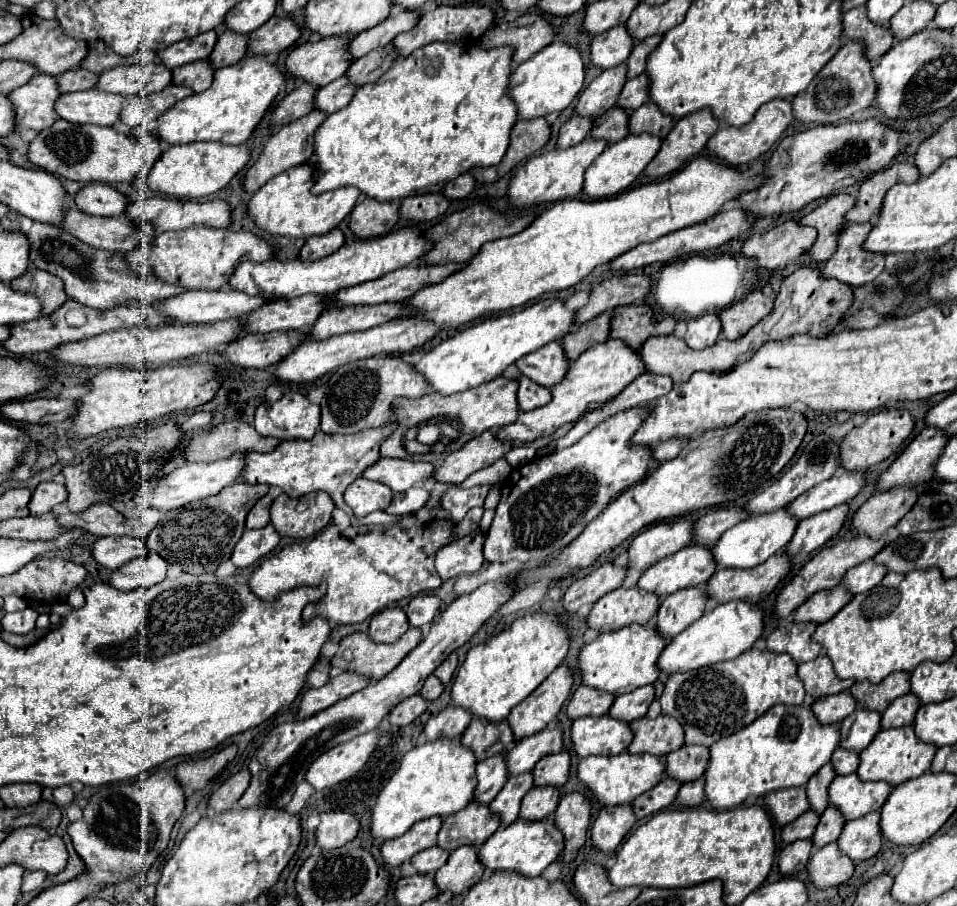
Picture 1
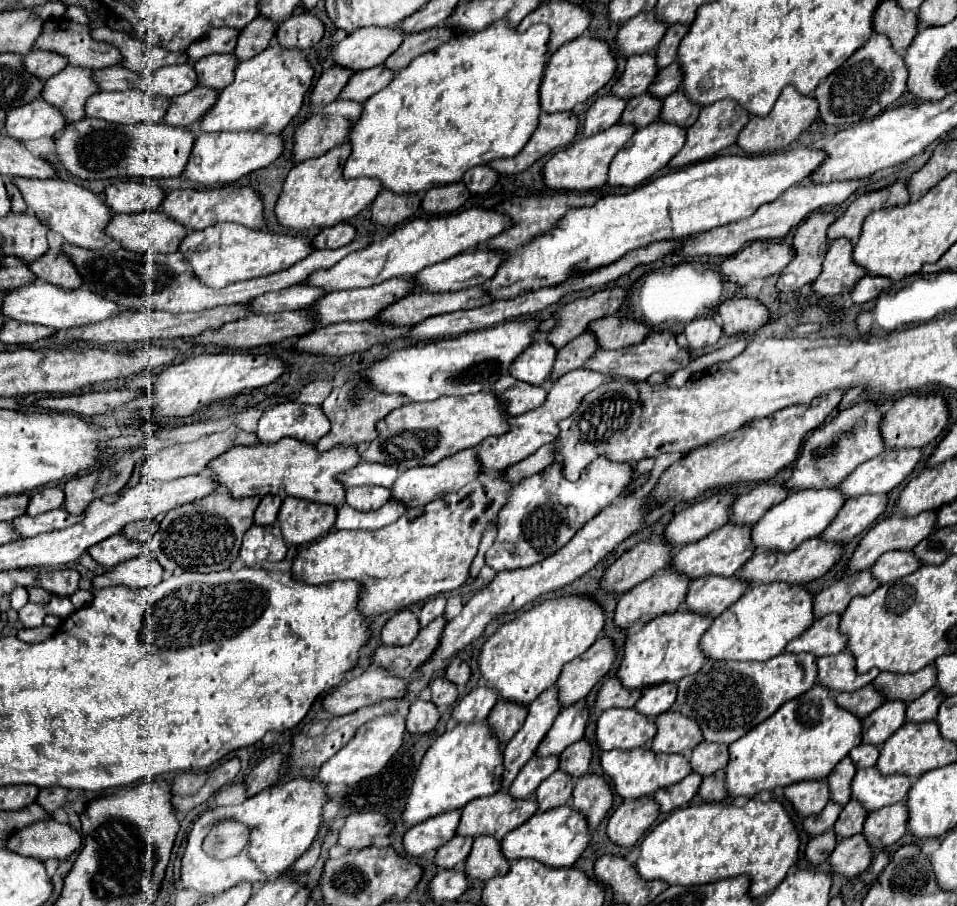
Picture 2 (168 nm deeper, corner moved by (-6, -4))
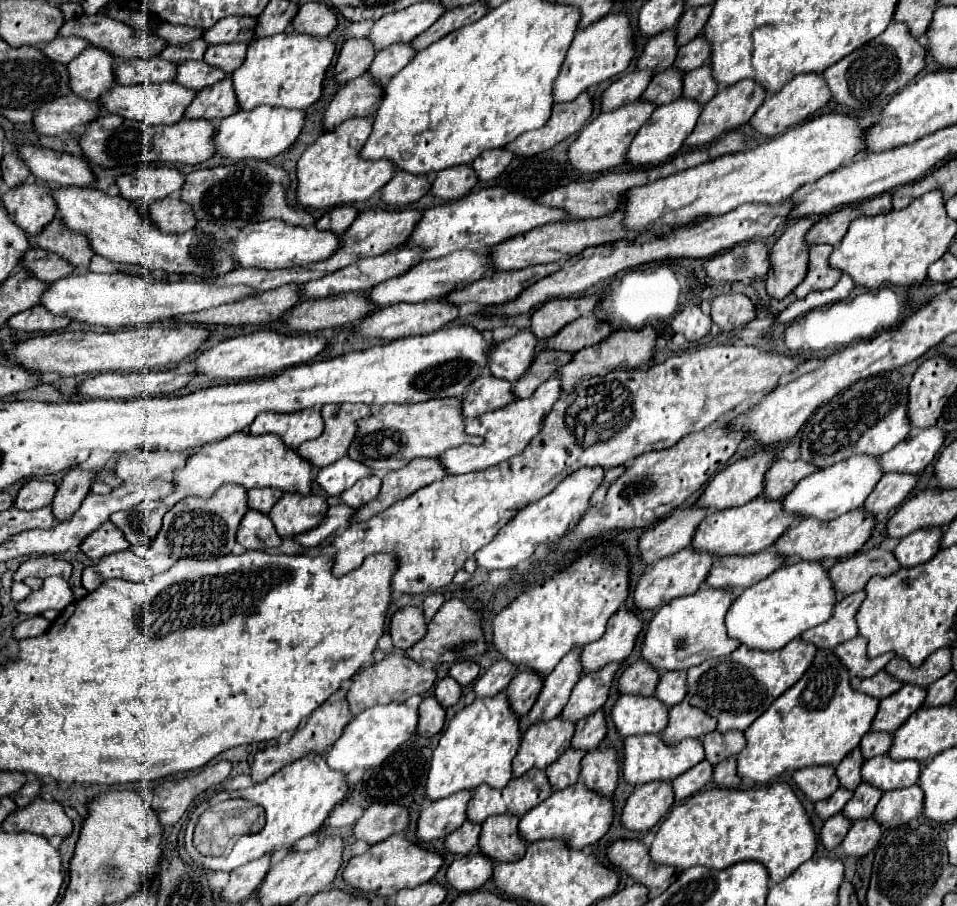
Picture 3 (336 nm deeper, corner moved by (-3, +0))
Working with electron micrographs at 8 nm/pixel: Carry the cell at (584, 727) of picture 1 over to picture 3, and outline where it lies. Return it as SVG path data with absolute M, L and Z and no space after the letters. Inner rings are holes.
M625 694L613 706L611 718L623 738L635 734L661 734L669 722L669 706L655 696Z

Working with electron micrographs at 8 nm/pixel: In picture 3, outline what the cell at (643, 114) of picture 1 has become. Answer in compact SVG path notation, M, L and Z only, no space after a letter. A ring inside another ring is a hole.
M703 64L701 68L691 70L685 76L683 84L683 96L685 98L695 98L699 104L707 104L719 90L717 80L713 78L713 68L711 64Z

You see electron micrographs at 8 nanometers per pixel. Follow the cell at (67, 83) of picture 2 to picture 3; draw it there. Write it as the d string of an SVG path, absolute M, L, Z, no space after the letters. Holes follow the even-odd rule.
M89 46L69 62L71 90L87 100L103 98L115 82L115 56L103 48Z

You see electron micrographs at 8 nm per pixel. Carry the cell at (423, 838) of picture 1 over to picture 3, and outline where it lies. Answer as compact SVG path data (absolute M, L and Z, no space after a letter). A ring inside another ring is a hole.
M457 792L447 800L435 800L423 808L417 824L417 836L421 842L445 838L467 820L467 802L471 792Z

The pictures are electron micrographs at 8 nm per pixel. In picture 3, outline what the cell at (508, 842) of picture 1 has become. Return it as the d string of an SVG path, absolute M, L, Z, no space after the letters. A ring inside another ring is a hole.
M579 778L573 786L553 792L547 800L543 800L539 806L529 810L519 822L519 832L525 842L561 838L567 842L567 846L575 850L583 850L585 846L595 844L609 830L613 822L613 812L615 812L613 800L599 792L585 788L583 780Z

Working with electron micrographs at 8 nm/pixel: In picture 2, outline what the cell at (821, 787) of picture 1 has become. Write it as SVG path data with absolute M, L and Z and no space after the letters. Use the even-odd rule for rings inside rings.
M848 756L836 764L834 772L830 772L830 776L826 778L832 802L844 806L850 800L850 782L852 782L854 774L856 774L856 766L852 764L852 760Z

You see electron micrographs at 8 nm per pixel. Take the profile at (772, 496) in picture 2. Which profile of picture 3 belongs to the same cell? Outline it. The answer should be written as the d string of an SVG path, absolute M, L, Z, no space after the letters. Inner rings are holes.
M777 460L771 470L767 472L767 486L763 490L763 494L769 500L781 500L787 496L787 492L791 492L795 488L795 484L803 478L807 478L811 472L819 470L817 466L805 462L805 460Z

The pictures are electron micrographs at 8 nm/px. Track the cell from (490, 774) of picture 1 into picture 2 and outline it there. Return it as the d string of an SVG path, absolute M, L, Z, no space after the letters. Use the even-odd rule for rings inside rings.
M550 688L550 692L542 692L542 696L538 696L538 700L530 704L524 726L504 746L504 774L502 774L500 790L508 790L514 778L518 776L518 772L522 770L522 766L530 760L536 746L542 742L554 718L558 716L560 712L558 708L560 706L556 698L556 688Z

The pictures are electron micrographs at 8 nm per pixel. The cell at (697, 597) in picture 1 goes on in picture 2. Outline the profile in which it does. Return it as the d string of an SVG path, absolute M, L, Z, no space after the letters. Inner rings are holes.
M720 576L698 578L690 584L684 604L690 612L716 618L730 604L734 604L746 592L746 588L748 588L748 584L740 582L736 576L732 576L732 578L720 578Z

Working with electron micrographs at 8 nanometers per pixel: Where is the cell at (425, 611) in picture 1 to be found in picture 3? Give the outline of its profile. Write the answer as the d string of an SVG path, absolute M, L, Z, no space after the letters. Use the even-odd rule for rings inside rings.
M429 594L429 596L425 598L425 602L423 602L423 610L425 610L425 618L427 618L427 622L435 616L435 612L441 608L443 602L445 602L443 594Z

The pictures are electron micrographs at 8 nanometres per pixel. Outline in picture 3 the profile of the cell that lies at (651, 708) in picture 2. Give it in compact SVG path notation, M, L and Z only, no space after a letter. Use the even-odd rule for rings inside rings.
M687 670L665 672L657 684L655 696L667 706L679 704L687 696Z

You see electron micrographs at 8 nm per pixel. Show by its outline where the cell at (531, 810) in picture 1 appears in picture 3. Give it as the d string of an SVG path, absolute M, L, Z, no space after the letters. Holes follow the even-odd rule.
M567 748L545 772L555 790L563 790L577 782L581 772L581 758L585 756L585 750Z

